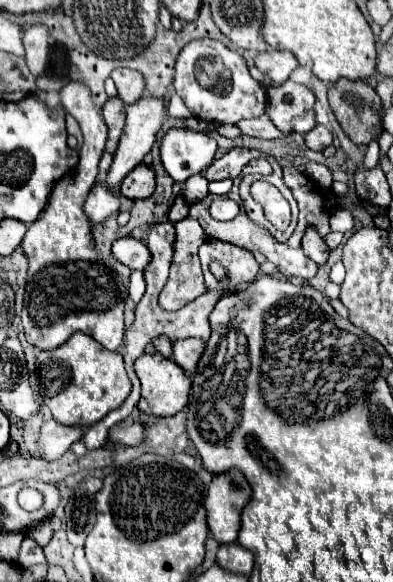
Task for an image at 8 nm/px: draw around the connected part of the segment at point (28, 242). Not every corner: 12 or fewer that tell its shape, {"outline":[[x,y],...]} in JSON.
{"outline":[[88,86],[60,90],[80,162],[28,226],[26,340],[84,332],[116,350],[128,268],[94,246],[84,200],[106,124]]}

